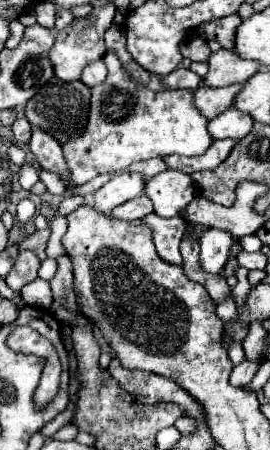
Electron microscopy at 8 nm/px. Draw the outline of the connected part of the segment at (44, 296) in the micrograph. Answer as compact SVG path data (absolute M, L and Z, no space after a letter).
M36 277L32 283L24 285L20 289L20 295L24 299L26 305L32 305L32 307L44 307L44 309L50 309L54 297L52 297L52 289L48 285L48 281Z

